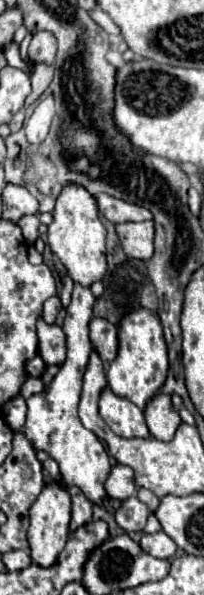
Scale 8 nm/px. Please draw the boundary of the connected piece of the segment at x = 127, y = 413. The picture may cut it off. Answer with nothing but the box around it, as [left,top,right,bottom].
[100,387,148,437]

